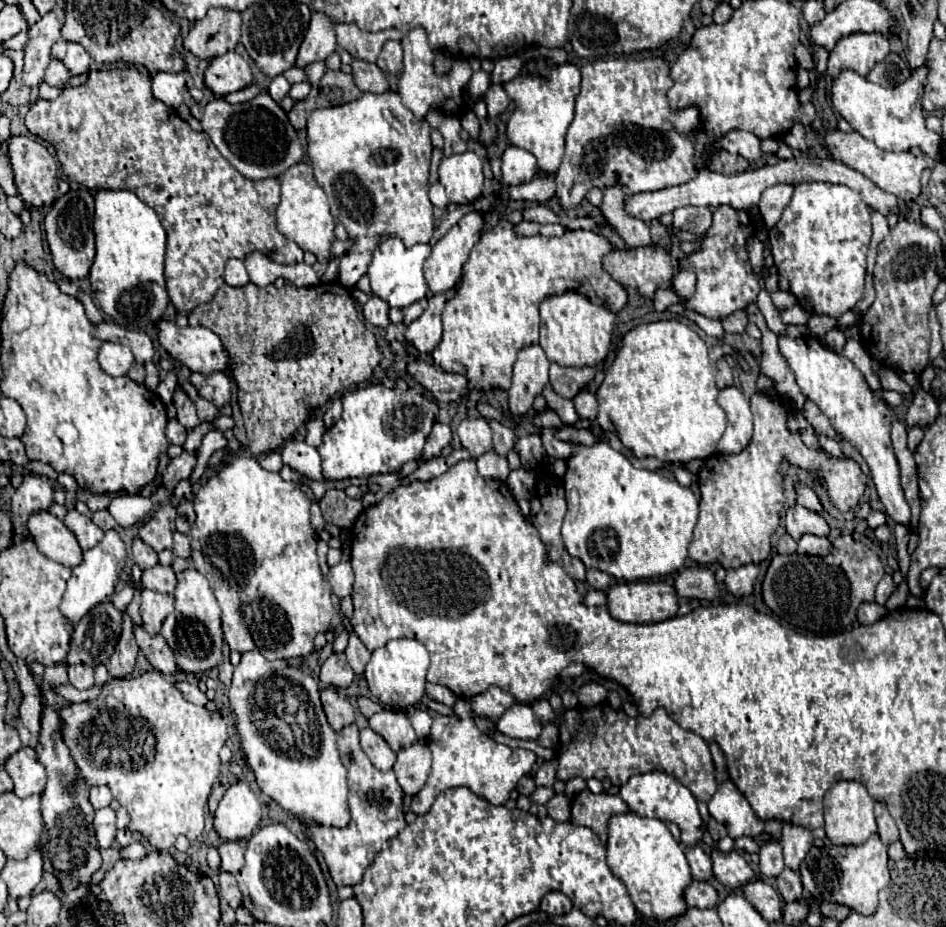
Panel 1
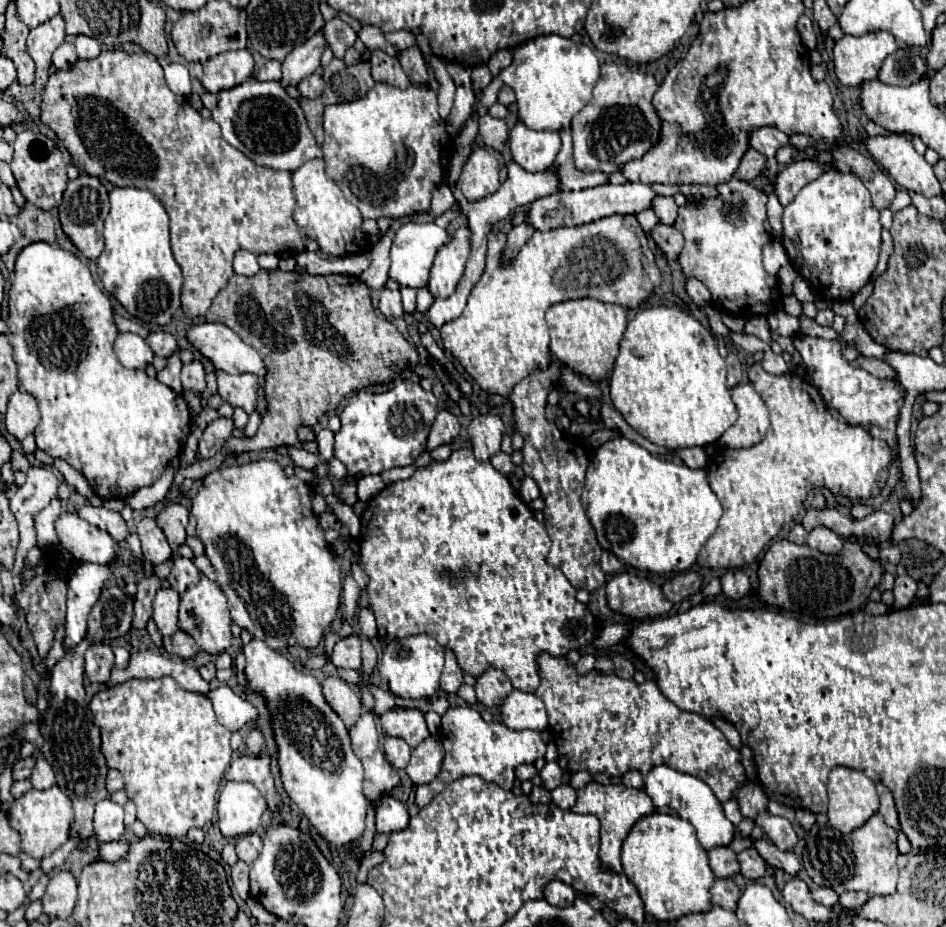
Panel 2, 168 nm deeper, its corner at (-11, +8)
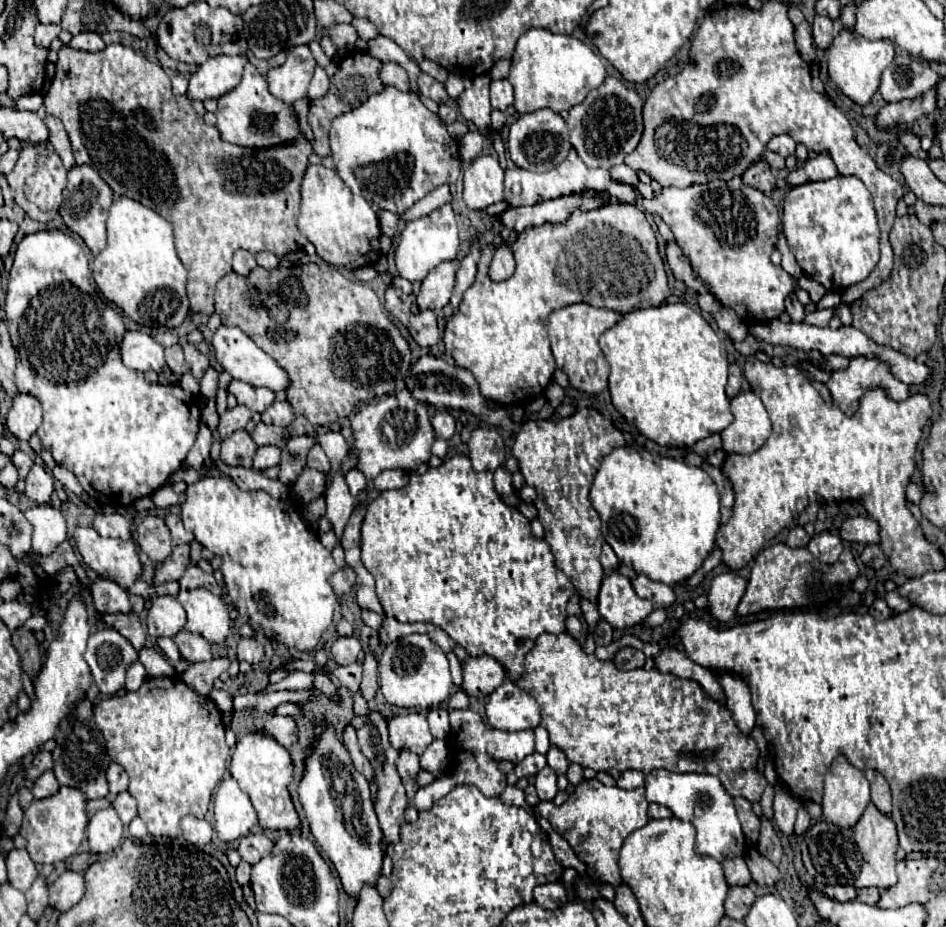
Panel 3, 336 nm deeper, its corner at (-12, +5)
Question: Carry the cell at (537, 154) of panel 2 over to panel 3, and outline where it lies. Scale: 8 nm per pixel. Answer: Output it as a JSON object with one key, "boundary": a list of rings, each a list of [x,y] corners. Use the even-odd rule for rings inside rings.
{"boundary":[[[544,107],[538,109],[534,113],[526,113],[520,115],[512,125],[510,125],[510,135],[508,135],[508,151],[510,151],[510,159],[526,171],[536,171],[536,173],[544,173],[550,171],[550,167],[556,167],[558,163],[562,163],[570,151],[570,139],[568,139],[568,127],[564,123],[564,119],[560,117],[560,113]]]}

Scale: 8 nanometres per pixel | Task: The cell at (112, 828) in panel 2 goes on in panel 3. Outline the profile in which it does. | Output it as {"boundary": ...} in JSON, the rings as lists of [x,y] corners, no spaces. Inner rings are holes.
{"boundary":[[[102,809],[88,823],[88,845],[92,853],[112,853],[120,845],[122,821],[116,811]]]}

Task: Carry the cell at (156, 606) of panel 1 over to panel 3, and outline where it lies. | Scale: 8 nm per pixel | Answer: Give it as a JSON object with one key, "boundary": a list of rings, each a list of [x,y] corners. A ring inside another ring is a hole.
{"boundary":[[[162,595],[152,601],[146,623],[152,637],[174,637],[186,623],[186,611],[174,597]]]}

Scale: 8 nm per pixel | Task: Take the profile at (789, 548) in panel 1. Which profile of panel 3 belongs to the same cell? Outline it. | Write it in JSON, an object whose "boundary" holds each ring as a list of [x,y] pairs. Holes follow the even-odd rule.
{"boundary":[[[796,525],[796,527],[790,529],[788,539],[786,539],[786,545],[788,547],[806,547],[808,541],[810,541],[810,535],[804,531],[804,527]]]}

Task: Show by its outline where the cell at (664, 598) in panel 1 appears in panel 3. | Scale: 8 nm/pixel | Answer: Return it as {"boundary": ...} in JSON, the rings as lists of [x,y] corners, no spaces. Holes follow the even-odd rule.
{"boundary":[[[612,571],[602,579],[598,593],[598,613],[614,629],[630,629],[642,623],[652,611],[652,603],[634,593],[628,577]]]}

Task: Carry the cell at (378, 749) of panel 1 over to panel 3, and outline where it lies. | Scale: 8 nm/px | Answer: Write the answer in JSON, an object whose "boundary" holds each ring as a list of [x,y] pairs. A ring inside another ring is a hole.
{"boundary":[[[400,751],[400,757],[398,757],[398,773],[402,779],[416,779],[420,771],[420,757],[416,753],[410,753],[410,751]]]}

